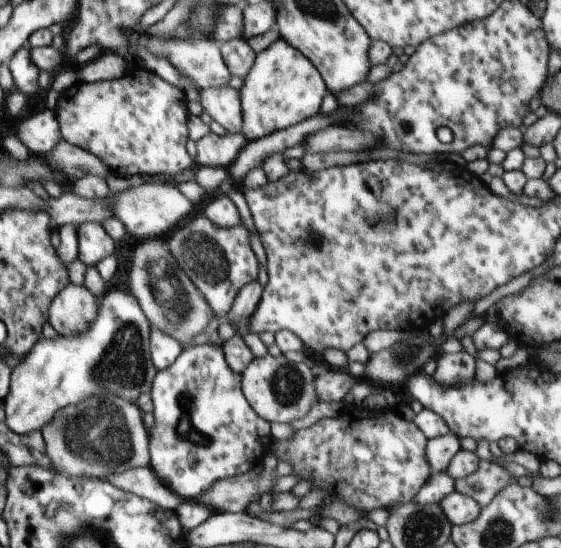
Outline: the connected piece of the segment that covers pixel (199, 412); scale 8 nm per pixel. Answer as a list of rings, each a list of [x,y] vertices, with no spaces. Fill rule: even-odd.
[[[208,343],[184,348],[170,367],[157,371],[150,395],[155,422],[149,431],[149,465],[183,500],[196,501],[214,482],[252,472],[272,448],[270,424],[250,407],[241,388],[241,374],[230,369],[222,346]]]

